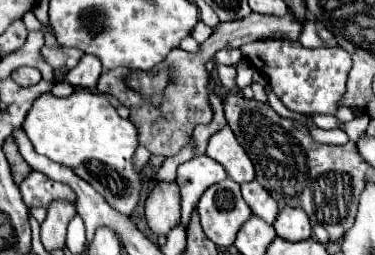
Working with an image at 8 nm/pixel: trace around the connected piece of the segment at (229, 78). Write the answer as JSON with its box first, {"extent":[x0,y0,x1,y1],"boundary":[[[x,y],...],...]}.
{"extent":[212,59,236,90],"boundary":[[[215,59],[212,61],[217,64],[218,76],[222,85],[225,85],[228,90],[231,90],[236,86],[236,70],[233,67],[228,67],[218,63]]]}

